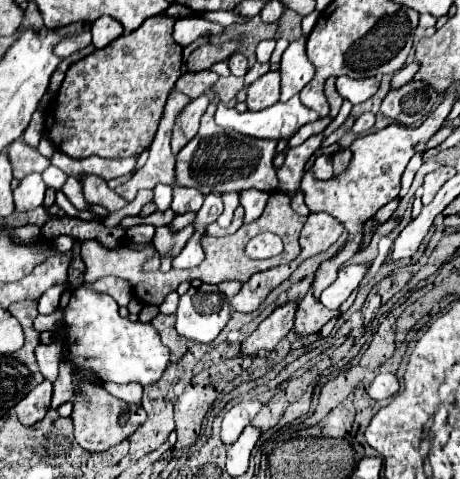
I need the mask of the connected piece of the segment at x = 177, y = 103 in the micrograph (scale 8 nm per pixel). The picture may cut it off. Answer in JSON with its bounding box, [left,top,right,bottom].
[115,90,189,202]

